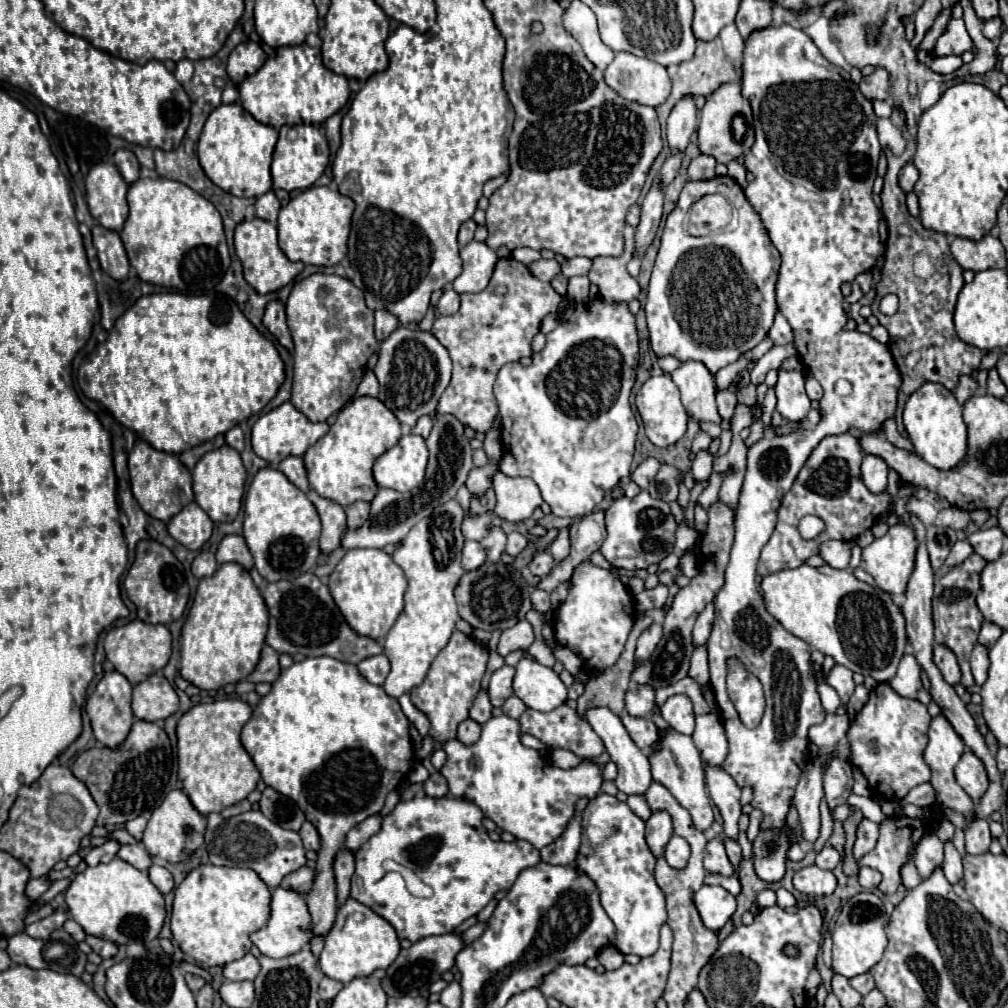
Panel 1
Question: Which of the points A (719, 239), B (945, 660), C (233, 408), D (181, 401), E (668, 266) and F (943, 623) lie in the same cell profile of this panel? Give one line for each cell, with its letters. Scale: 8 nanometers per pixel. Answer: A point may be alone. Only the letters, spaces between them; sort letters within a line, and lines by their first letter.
A E
B
C D
F

